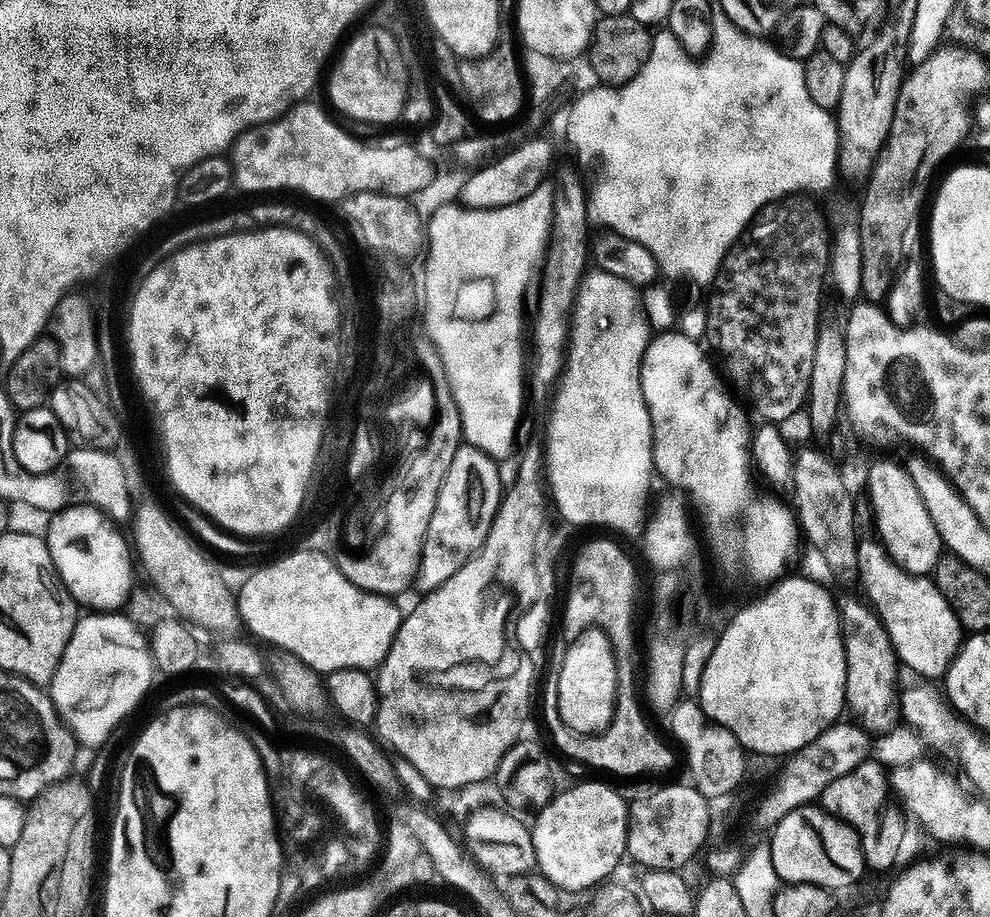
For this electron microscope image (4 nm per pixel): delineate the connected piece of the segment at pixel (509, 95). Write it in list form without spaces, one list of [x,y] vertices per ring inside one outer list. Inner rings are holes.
[[[504,38],[484,56],[476,60],[459,61],[458,84],[464,87],[469,100],[467,103],[470,108],[472,103],[471,111],[474,116],[476,111],[477,118],[485,120],[488,124],[504,124],[507,120],[514,119],[520,111],[524,112],[526,108],[526,77],[522,71],[521,57],[516,57],[517,45],[513,44]]]

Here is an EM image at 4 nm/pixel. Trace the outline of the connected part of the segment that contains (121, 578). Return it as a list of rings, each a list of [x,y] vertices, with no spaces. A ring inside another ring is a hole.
[[[73,504],[70,508],[61,508],[59,512],[51,517],[52,520],[48,524],[48,532],[46,531],[46,539],[48,541],[48,549],[50,550],[50,558],[54,562],[54,566],[58,570],[58,574],[62,578],[62,582],[66,586],[66,590],[72,595],[72,599],[76,601],[81,609],[91,610],[93,613],[115,613],[117,610],[123,609],[127,605],[128,597],[133,591],[132,585],[132,560],[134,564],[134,556],[130,551],[129,541],[124,541],[124,536],[119,532],[117,525],[109,520],[108,515],[99,512],[96,508],[91,508],[89,504]]]

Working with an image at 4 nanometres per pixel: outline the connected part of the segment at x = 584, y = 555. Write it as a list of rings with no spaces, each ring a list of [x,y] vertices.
[[[592,540],[580,548],[572,564],[572,581],[568,584],[568,601],[564,604],[564,628],[569,641],[578,638],[587,628],[600,628],[610,638],[616,652],[616,709],[605,732],[583,737],[572,752],[584,764],[613,772],[616,776],[640,776],[643,772],[664,772],[672,764],[672,752],[660,741],[660,736],[648,725],[644,717],[642,692],[636,689],[636,568],[632,560],[612,540]]]

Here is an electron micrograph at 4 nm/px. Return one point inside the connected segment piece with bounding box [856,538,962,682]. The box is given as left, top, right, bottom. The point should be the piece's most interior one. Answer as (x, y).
(924, 632)

